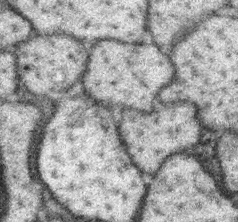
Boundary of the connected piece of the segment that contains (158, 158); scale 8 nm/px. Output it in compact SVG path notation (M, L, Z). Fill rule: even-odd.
M192 102L166 104L162 110L158 110L158 114L156 114L156 111L150 112L150 114L135 108L124 108L118 133L122 136L122 141L128 148L128 154L132 156L132 160L138 160L138 166L154 166L154 168L142 168L142 172L156 174L170 156L174 156L178 152L184 152L184 148L188 150L190 146L200 144L204 124L198 118L198 114L200 114L198 106L194 106ZM154 116L158 116L158 120ZM152 118L154 118L156 124L152 122ZM140 132L152 132L152 134L140 134Z

